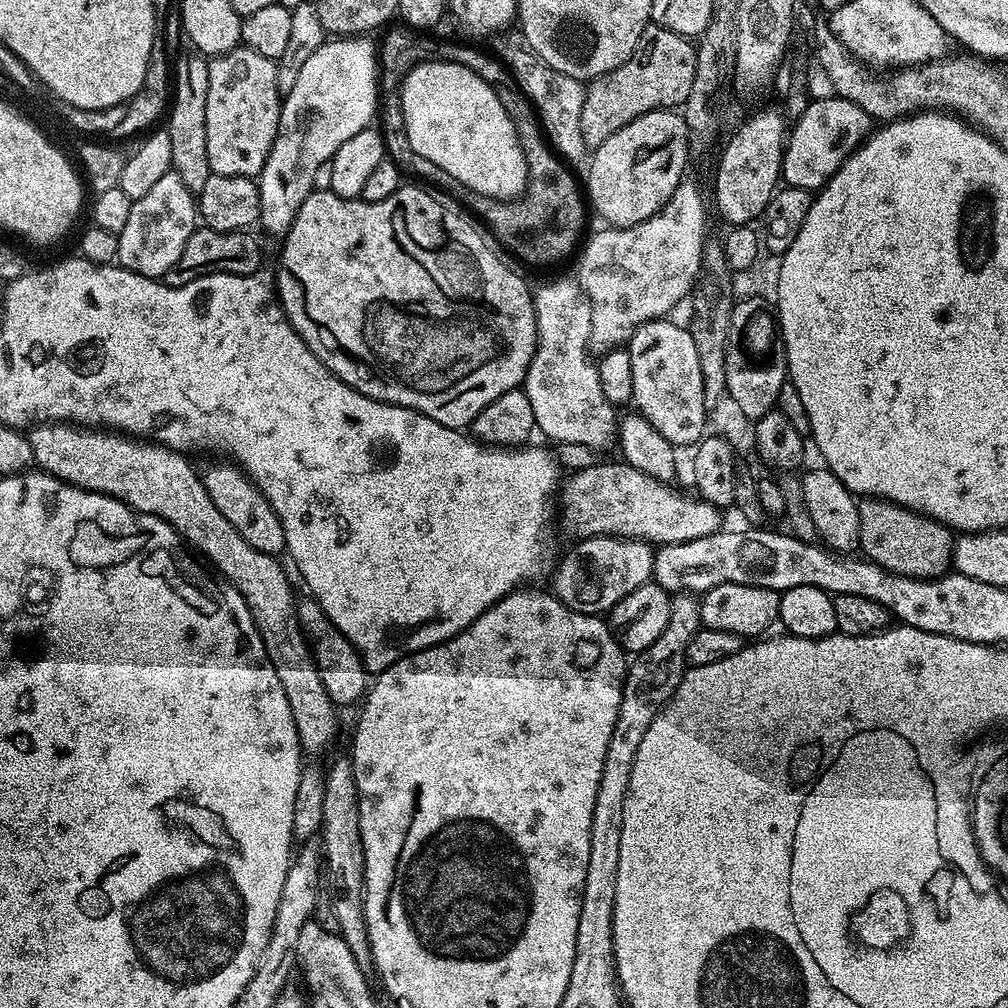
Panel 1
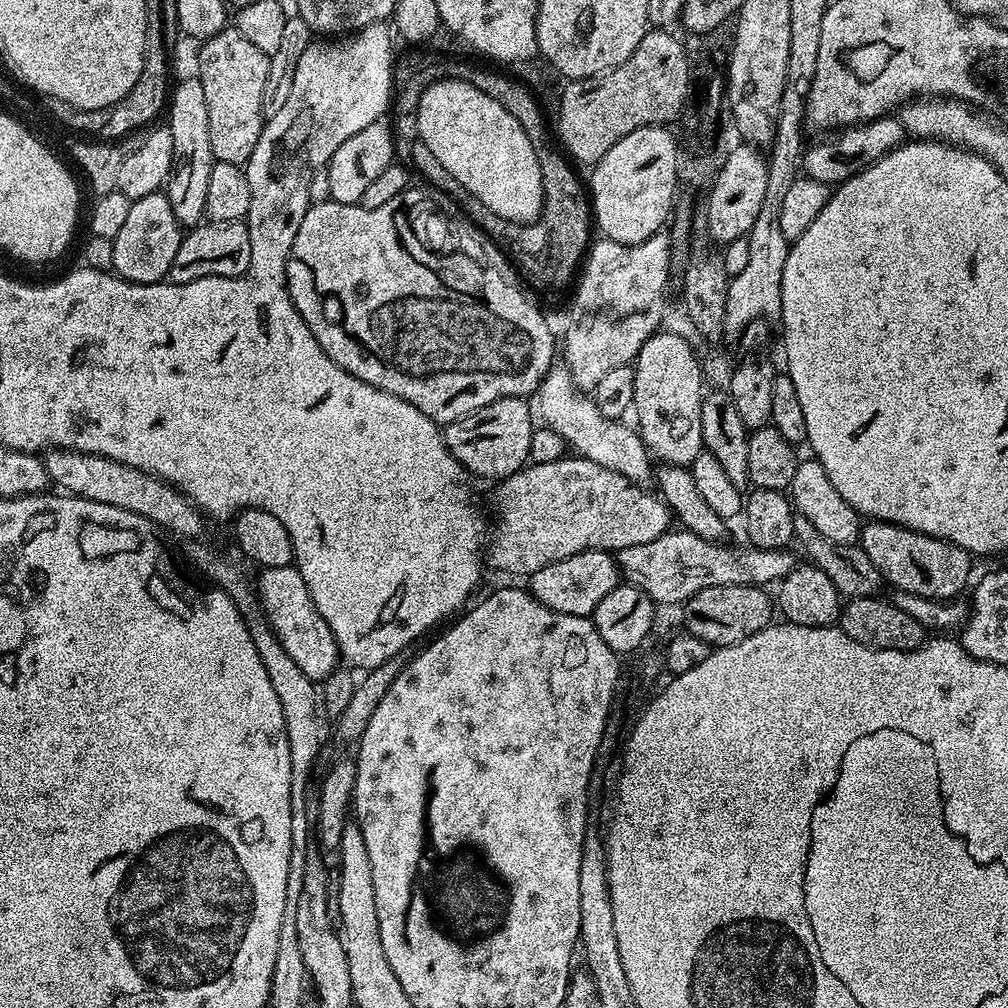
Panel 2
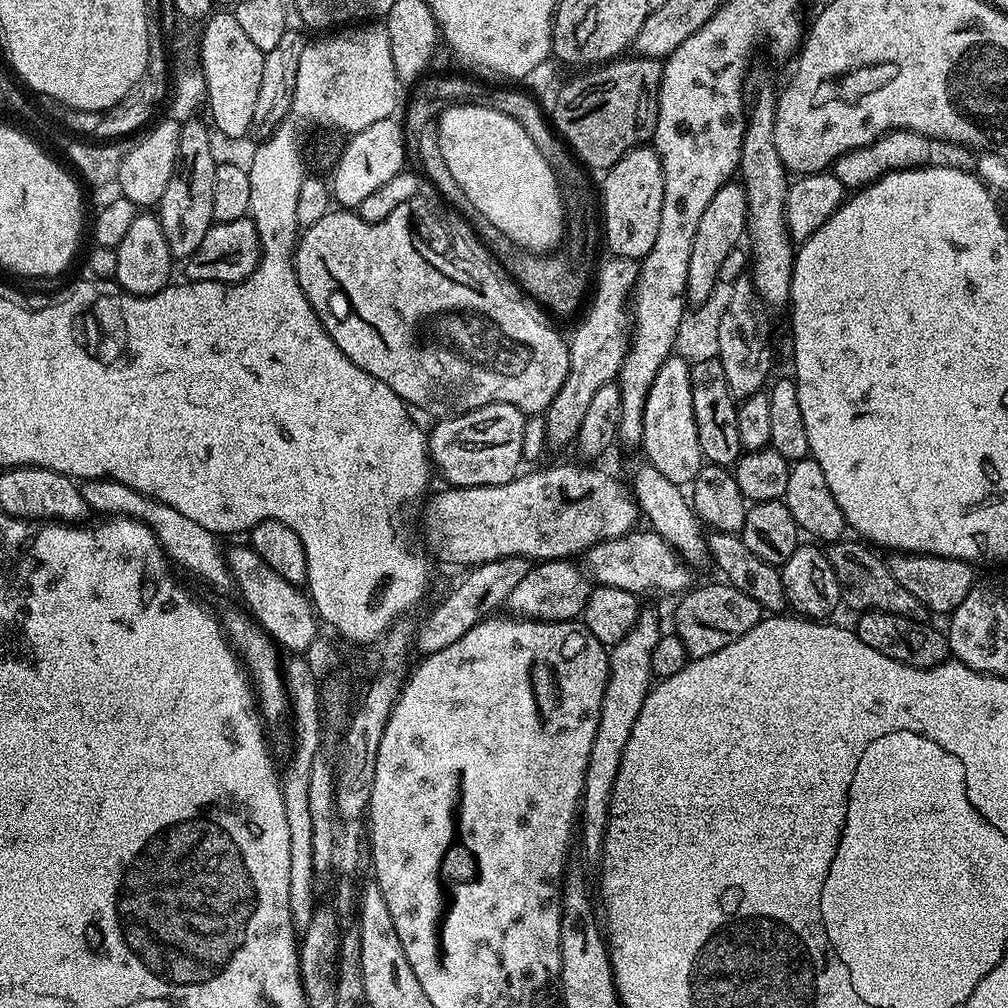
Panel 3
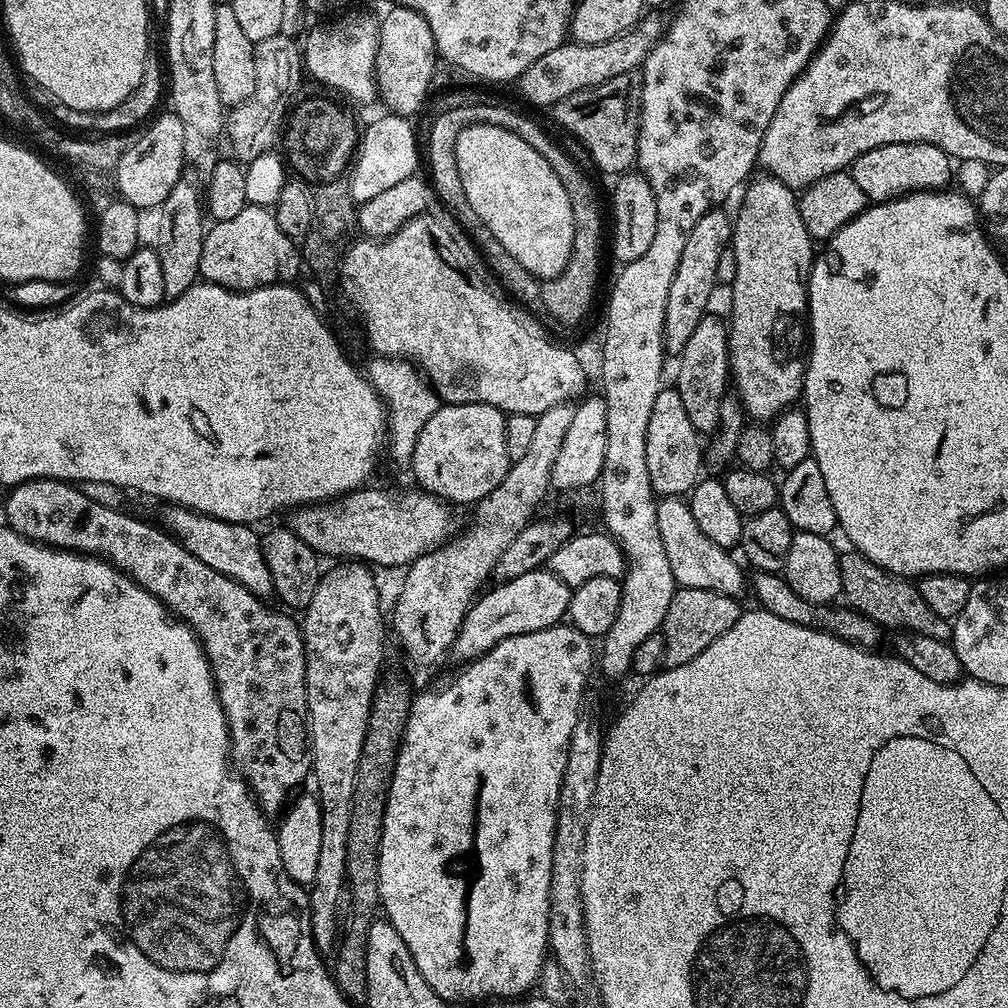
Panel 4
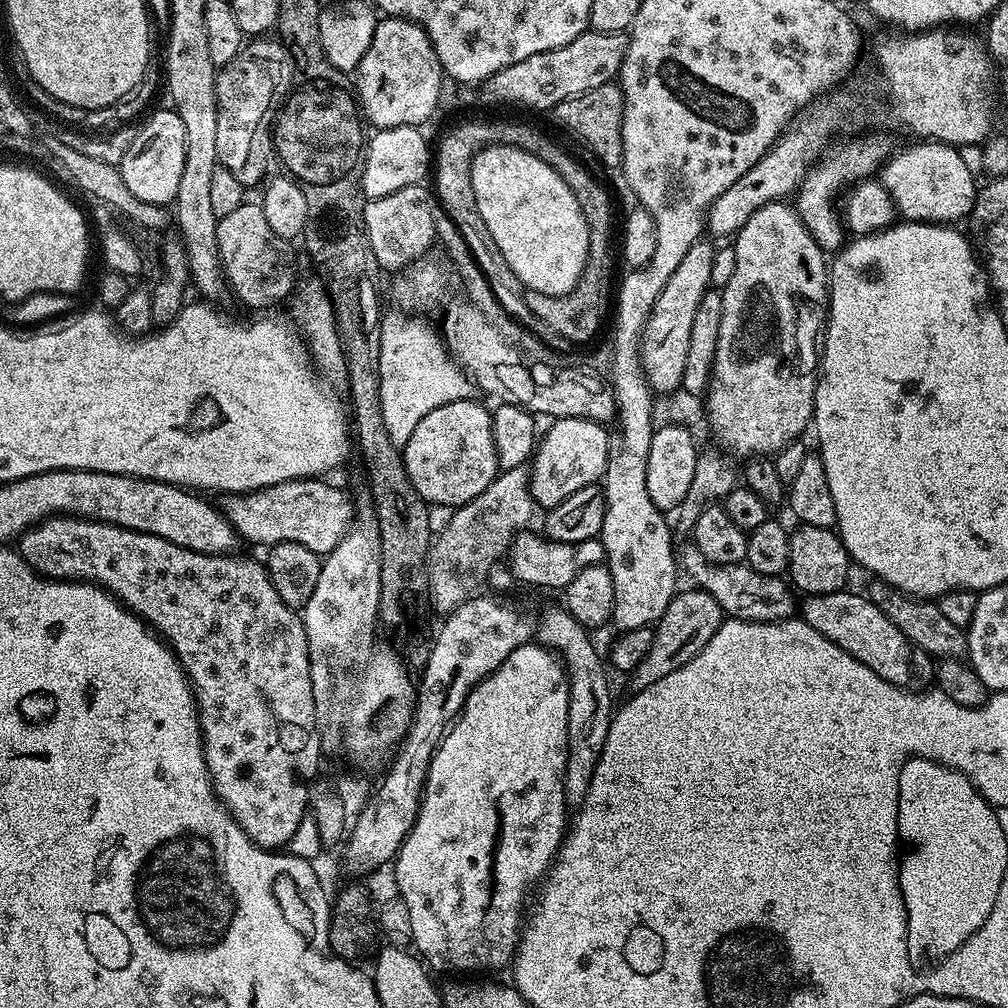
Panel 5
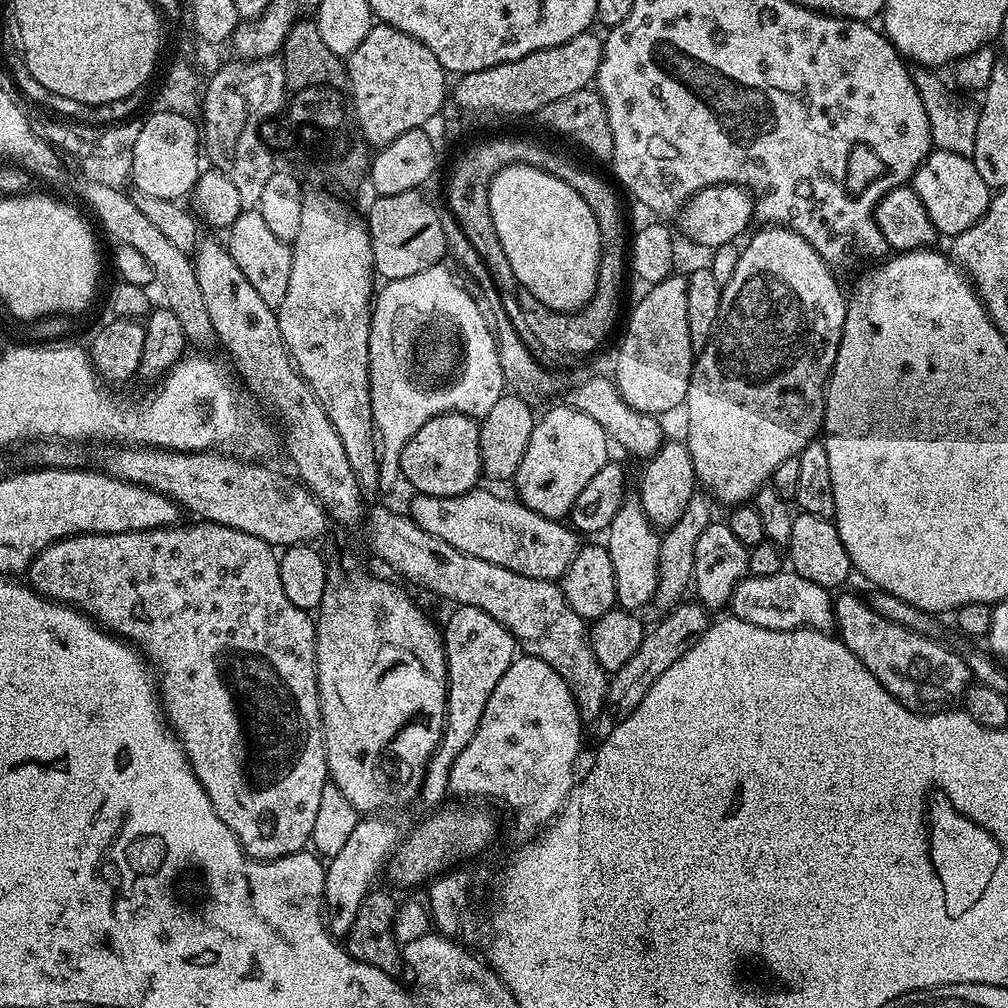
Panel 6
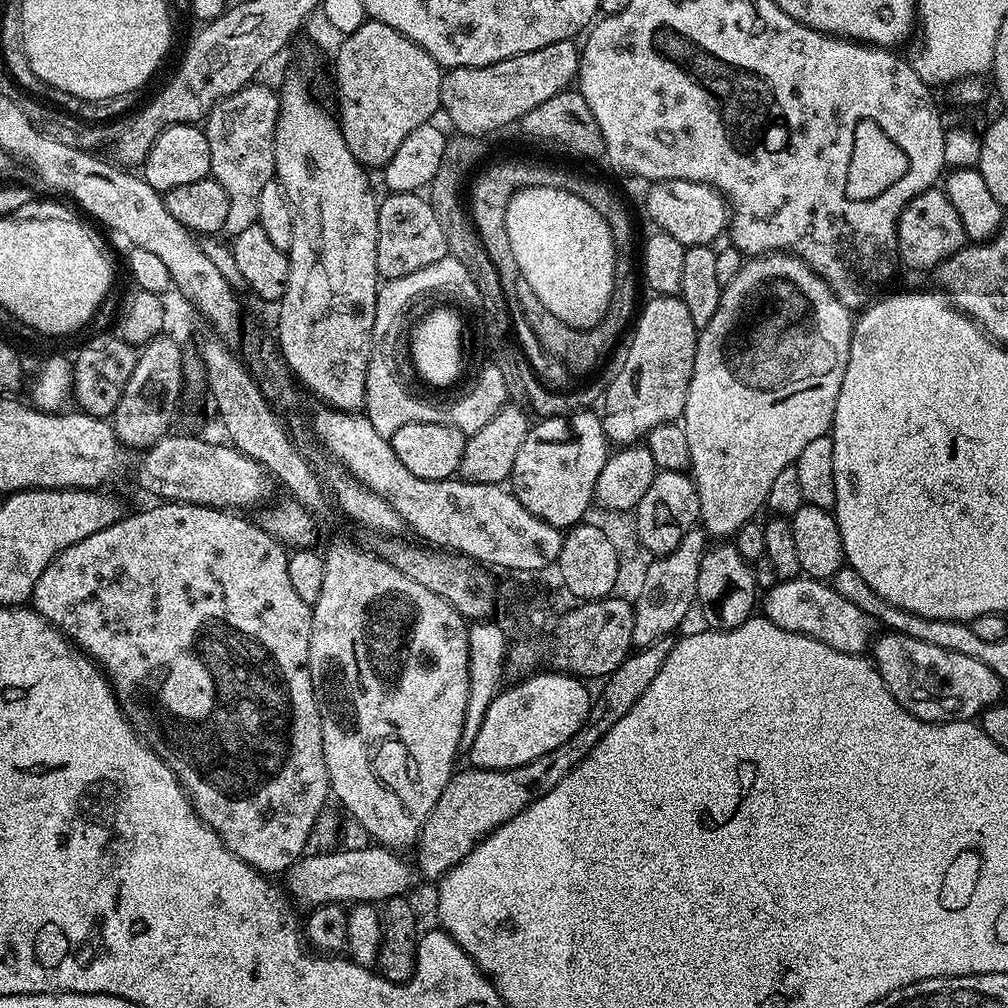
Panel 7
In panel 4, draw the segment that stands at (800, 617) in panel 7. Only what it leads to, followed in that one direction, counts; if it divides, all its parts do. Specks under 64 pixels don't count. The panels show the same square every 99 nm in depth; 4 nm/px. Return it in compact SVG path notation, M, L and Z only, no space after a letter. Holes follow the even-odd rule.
M678 496L663 497L657 503L656 517L658 518L658 535L662 538L665 547L666 558L669 559L671 573L674 574L679 587L690 589L714 590L715 593L726 594L727 596L741 597L742 592L747 591L748 582L746 574L742 572L741 566L731 557L732 554L716 542L711 542L702 530L694 522L694 514L690 510L687 499Z

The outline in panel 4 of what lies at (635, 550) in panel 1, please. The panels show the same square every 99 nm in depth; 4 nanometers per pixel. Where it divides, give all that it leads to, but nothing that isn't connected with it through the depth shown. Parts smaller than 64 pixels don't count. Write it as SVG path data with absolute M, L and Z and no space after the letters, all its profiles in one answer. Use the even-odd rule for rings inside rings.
M541 566L526 574L518 574L518 578L499 581L495 586L497 588L489 587L483 594L477 595L464 615L456 641L450 649L451 655L456 655L460 662L478 659L483 652L489 652L506 638L555 628L568 615L572 589L549 572L547 567Z

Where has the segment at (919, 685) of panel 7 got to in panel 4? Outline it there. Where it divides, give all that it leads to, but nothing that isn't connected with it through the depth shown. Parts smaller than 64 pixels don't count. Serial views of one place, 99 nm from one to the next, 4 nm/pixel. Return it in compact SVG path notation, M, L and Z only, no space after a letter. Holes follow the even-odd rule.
M755 571L750 578L750 588L757 598L756 602L767 609L768 612L775 614L778 618L783 618L786 622L794 622L795 625L815 628L821 632L831 632L838 639L846 641L848 644L855 644L861 648L869 650L877 647L876 643L882 635L881 629L870 618L866 618L855 608L847 606L829 606L827 604L811 604L795 594L792 587L787 584L779 573L757 572Z

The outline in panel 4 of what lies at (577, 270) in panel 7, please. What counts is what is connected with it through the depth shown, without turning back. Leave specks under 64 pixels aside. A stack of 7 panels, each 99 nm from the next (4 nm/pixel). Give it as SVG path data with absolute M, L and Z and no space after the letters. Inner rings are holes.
M475 124L456 139L458 178L474 214L506 246L529 277L553 280L566 266L574 246L574 210L550 162L518 134Z

